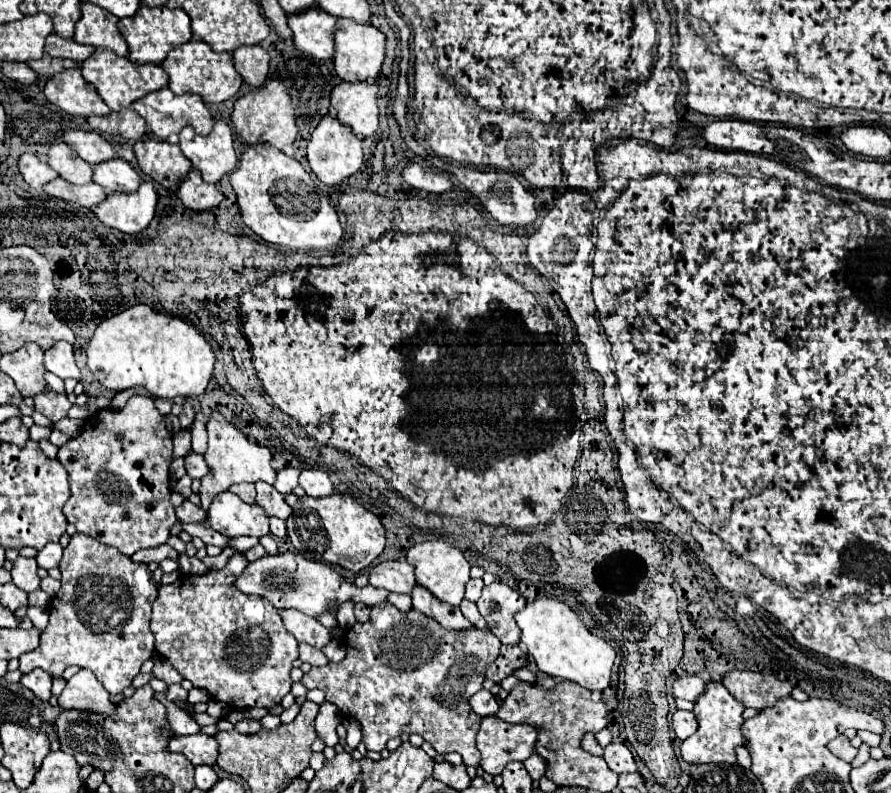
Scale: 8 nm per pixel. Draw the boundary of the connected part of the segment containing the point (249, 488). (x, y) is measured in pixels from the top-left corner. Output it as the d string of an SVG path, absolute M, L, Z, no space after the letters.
M253 483L234 484L229 491L239 496L241 500L245 500L247 504L257 504L255 502L255 484Z

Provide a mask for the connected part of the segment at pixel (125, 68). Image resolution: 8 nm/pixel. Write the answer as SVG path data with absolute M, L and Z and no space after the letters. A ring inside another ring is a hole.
M107 50L93 52L85 62L81 62L81 74L83 74L83 78L89 84L95 86L95 90L99 92L99 96L103 98L103 102L111 110L127 108L131 102L135 102L137 98L143 98L151 90L165 88L167 80L169 80L161 66L155 66L155 64L135 64L129 58L115 56L113 52L107 52Z

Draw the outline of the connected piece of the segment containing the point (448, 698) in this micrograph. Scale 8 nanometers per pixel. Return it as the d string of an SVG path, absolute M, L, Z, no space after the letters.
M377 604L371 610L371 618L363 624L355 624L345 632L345 658L341 662L329 662L321 668L311 668L309 674L301 678L305 688L319 688L325 692L327 702L335 704L343 716L351 716L361 724L363 742L367 750L381 752L391 738L401 734L419 734L429 742L439 754L459 752L465 766L479 766L479 750L475 746L475 734L479 730L481 718L471 710L469 698L483 688L485 670L495 662L501 642L485 630L469 632L447 632L419 610L399 612L393 604Z

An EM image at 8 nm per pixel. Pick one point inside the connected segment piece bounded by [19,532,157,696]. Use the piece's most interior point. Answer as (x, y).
(99, 620)

